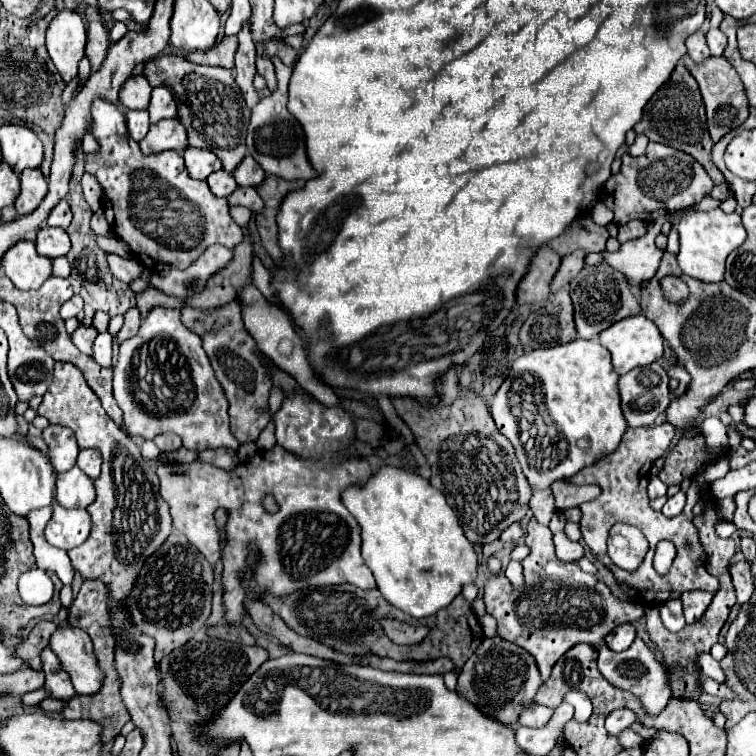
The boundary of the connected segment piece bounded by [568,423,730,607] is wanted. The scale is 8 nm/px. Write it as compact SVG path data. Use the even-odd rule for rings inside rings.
M670 423L648 427L648 429L628 429L624 433L624 437L622 437L620 447L612 455L600 459L596 465L590 465L590 467L582 469L580 473L576 473L574 477L568 479L574 485L590 485L590 483L600 485L602 493L596 499L592 499L592 501L582 503L582 507L580 507L582 509L582 521L580 521L582 537L584 537L586 545L592 549L592 553L596 555L596 559L600 559L606 567L612 569L616 581L620 583L622 591L630 599L640 601L644 605L656 605L656 607L660 603L668 601L668 599L680 597L682 591L704 589L704 591L714 593L718 589L718 581L704 567L706 553L704 553L704 549L702 549L702 545L698 541L698 531L696 531L696 527L693 524L694 515L692 509L698 503L700 497L702 497L702 487L712 485L716 479L724 477L728 473L728 469L730 469L728 459L726 457L720 457L702 475L698 475L698 479L692 481L692 484L686 491L688 501L686 501L684 511L680 515L668 519L662 513L652 511L650 505L648 505L648 493L646 493L650 469L652 469L652 463L664 455L664 449L668 449L672 437L674 437L674 425L670 425ZM616 523L628 523L628 525L634 525L634 527L642 529L642 533L646 535L646 539L650 543L650 549L648 549L642 565L636 571L622 571L608 557L606 539L608 539L608 531ZM662 539L672 541L676 545L676 549L678 549L678 555L674 559L674 565L672 565L672 569L666 575L658 575L654 571L654 567L652 567L654 549L656 549L658 541L662 541Z

